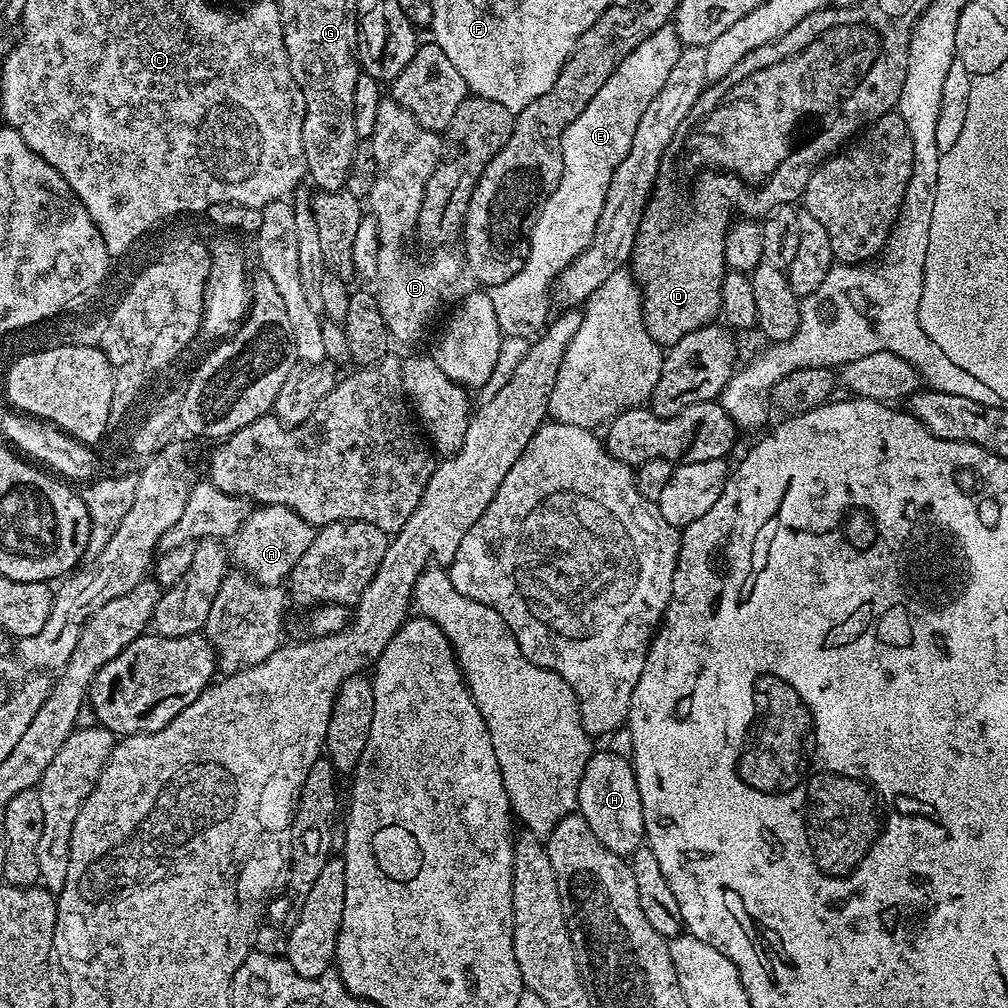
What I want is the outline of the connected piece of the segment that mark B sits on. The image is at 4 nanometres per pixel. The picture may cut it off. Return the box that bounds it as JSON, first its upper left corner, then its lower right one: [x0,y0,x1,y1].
[366,99,466,341]

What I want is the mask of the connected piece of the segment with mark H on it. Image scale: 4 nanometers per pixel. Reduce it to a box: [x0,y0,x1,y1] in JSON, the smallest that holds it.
[578,750,645,858]

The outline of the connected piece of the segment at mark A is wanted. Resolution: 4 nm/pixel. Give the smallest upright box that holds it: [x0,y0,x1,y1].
[234,504,317,586]

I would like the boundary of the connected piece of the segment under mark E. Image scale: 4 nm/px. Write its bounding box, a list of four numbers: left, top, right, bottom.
[487,26,681,338]

